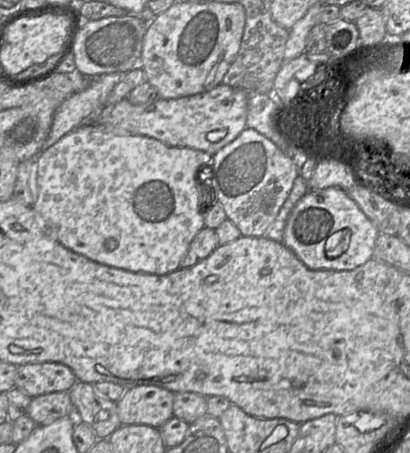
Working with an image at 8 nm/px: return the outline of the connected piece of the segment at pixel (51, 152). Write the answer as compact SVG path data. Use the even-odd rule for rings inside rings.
M81 124L37 155L38 197L31 207L66 248L108 266L164 275L181 268L191 241L205 227L206 204L200 170L210 167L211 159L212 155L200 150L168 146L114 127Z

